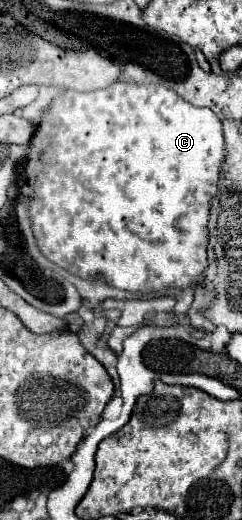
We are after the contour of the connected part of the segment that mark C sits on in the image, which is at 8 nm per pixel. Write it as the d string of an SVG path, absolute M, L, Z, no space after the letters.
M115 81L105 89L91 91L91 93L79 93L79 91L63 91L57 95L51 105L43 111L39 125L31 137L29 153L25 157L25 167L21 173L21 185L19 185L19 199L25 201L29 209L31 219L31 231L35 235L35 241L41 249L41 253L53 261L55 265L63 267L71 275L77 275L81 279L103 279L107 285L115 289L123 289L129 293L165 293L167 289L187 289L197 287L205 281L207 271L207 245L209 245L209 213L213 199L221 193L219 181L221 181L221 165L225 161L225 137L223 137L223 125L221 119L205 109L195 107L181 99L175 91L163 87L163 85L135 85L125 81Z

